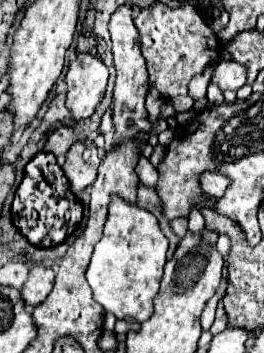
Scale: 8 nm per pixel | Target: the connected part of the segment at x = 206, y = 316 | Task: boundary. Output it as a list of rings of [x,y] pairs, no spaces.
[[[216,293],[211,299],[209,299],[209,303],[205,305],[205,309],[203,309],[203,315],[201,315],[201,325],[203,325],[203,331],[207,331],[211,325],[213,325],[213,319],[215,319],[215,309],[217,309],[218,303],[222,299],[221,293]]]

